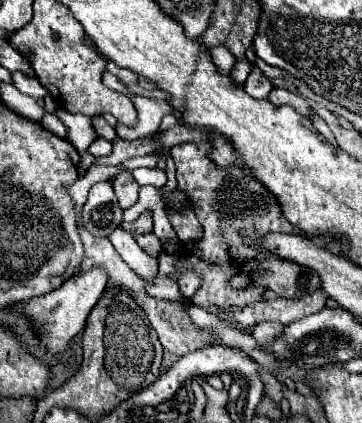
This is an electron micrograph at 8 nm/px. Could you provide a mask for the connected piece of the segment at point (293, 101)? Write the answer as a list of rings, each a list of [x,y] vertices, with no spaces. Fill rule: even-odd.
[[[273,88],[271,94],[269,94],[269,100],[271,100],[275,106],[287,104],[287,106],[295,108],[295,110],[297,110],[299,114],[303,114],[303,116],[309,116],[309,112],[311,112],[311,106],[307,104],[307,100],[305,100],[303,96],[295,94],[295,92],[289,92],[289,90],[285,90],[285,88]]]

